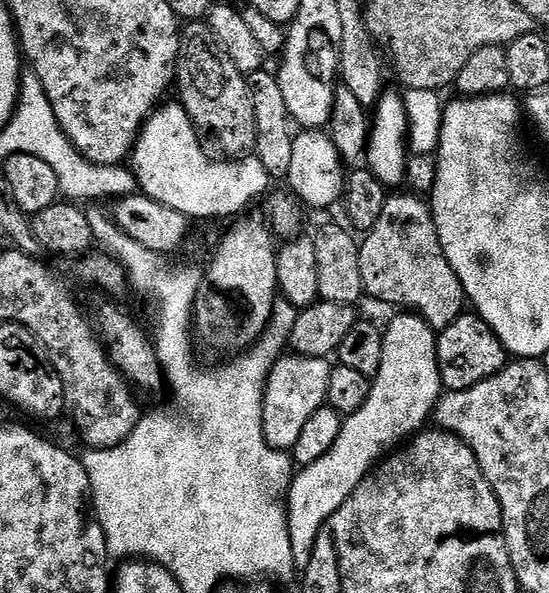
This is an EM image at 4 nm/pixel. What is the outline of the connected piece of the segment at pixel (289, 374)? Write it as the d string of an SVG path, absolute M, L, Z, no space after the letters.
M281 357L272 368L264 398L264 434L275 450L291 451L306 428L306 420L328 402L328 389L334 369L328 358Z

